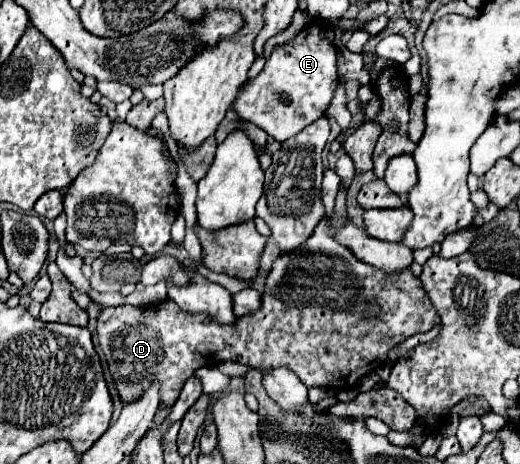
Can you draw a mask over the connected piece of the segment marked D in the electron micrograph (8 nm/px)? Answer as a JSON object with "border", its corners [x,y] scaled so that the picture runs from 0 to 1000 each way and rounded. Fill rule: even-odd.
{"border":[[[613,478],[594,517],[587,517],[575,534],[540,547],[525,565],[525,578],[510,599],[510,625],[502,629],[502,659],[494,672],[471,677],[448,698],[421,698],[398,677],[363,677],[344,668],[344,659],[337,659],[329,647],[313,647],[294,664],[225,659],[194,668],[187,685],[187,720],[237,871],[267,858],[267,849],[275,849],[275,841],[283,841],[283,832],[306,815],[313,841],[313,866],[306,879],[313,879],[340,862],[356,819],[379,793],[387,793],[387,776],[394,784],[448,776],[494,793],[498,802],[548,789],[563,797],[590,836],[679,836],[694,823],[698,810],[744,776],[744,763],[756,746],[771,741],[802,716],[825,716],[844,694],[848,685],[813,629],[810,603],[798,599],[790,582],[779,582],[775,591],[737,591],[733,582],[690,565],[663,530],[633,509],[625,478]],[[713,651],[725,651],[725,677],[713,677]]]}

